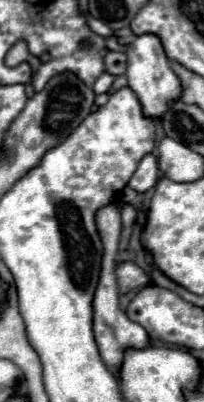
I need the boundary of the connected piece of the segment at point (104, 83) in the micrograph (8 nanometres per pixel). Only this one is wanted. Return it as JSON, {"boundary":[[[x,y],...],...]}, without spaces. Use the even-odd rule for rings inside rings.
{"boundary":[[[102,73],[102,75],[98,77],[98,81],[92,85],[94,93],[96,93],[96,95],[108,93],[108,91],[110,91],[110,87],[112,87],[112,81],[114,81],[114,77],[112,77],[110,73]]]}

